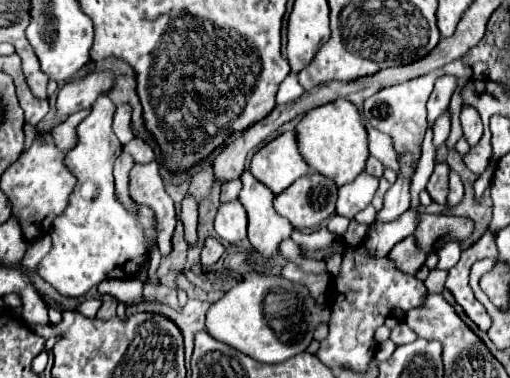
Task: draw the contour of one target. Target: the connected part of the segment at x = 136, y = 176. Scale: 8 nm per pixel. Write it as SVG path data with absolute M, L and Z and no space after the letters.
M135 164L131 170L131 180L129 180L129 194L135 202L145 202L147 206L155 208L157 224L159 224L159 252L161 256L169 256L173 250L171 238L177 226L177 216L173 208L173 200L163 188L163 178L159 174L157 164Z

